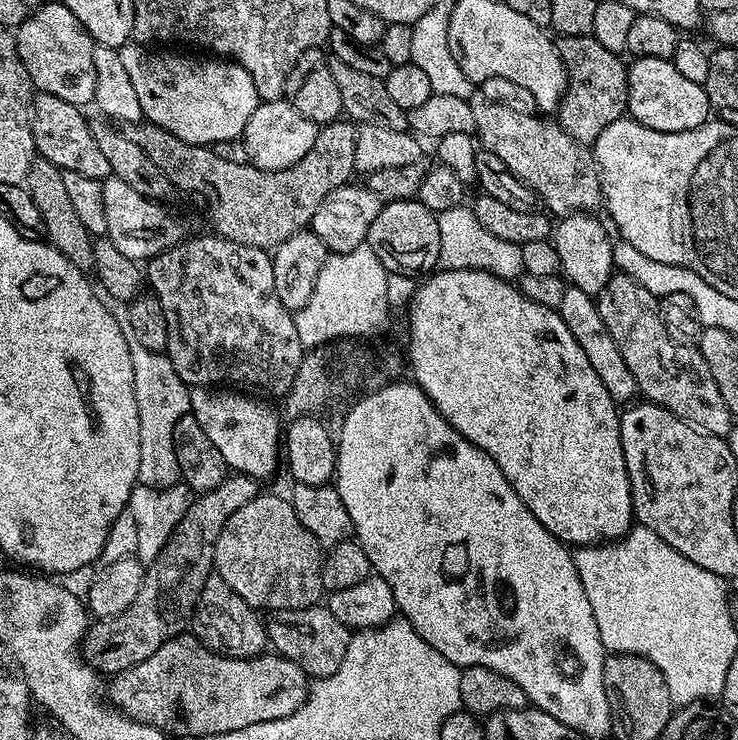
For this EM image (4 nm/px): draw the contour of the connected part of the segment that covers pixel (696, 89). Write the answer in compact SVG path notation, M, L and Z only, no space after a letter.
M637 56L628 64L627 115L642 126L650 126L650 130L681 132L682 130L694 130L698 125L705 123L709 119L710 109L703 84L695 84L689 82L687 78L682 78L682 74L678 74L671 60Z

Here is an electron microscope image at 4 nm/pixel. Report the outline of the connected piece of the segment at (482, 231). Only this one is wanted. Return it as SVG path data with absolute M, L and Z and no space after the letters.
M460 205L437 213L439 236L439 262L441 271L446 269L482 269L505 280L518 280L525 275L520 245L497 238L486 230L473 214L471 207Z

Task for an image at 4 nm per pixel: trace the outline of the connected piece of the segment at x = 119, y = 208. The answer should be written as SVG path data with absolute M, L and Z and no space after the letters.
M111 175L103 181L102 203L106 205L106 239L114 242L114 246L118 246L126 258L147 262L185 239L186 232L174 213L167 212L161 201L146 198L138 194L138 190L130 190L122 178Z

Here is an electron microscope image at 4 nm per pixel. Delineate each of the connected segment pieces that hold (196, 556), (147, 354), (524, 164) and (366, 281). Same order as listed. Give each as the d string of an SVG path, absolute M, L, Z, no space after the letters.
M230 474L214 490L199 493L193 499L190 510L182 514L182 522L173 530L168 545L160 552L155 560L147 565L144 573L144 585L138 590L138 598L122 614L111 616L108 620L97 619L84 633L82 655L91 668L101 674L115 674L122 670L130 670L130 666L138 666L138 662L146 662L158 646L162 646L173 636L179 636L189 627L196 610L196 598L199 596L206 578L214 572L214 550L218 542L218 534L222 534L222 526L226 526L226 518L238 510L238 506L246 506L258 494L257 477Z
M129 339L130 362L134 365L134 398L138 398L138 481L146 486L161 488L181 483L178 454L174 454L174 425L178 418L189 415L192 393L189 385L174 370L164 352L146 350L137 340Z
M480 94L473 95L470 103L476 123L474 136L479 147L490 154L498 154L498 158L510 166L513 174L530 186L537 201L553 217L591 213L596 210L594 208L601 207L600 169L596 166L596 158L589 145L579 144L570 138L570 134L566 134L559 123L552 121L551 124L548 121L551 119L531 116L528 112L520 113L508 104L487 100Z
M370 247L329 255L314 282L309 301L294 312L298 338L305 349L317 348L333 338L365 338L382 331L388 320L388 280L390 274Z

